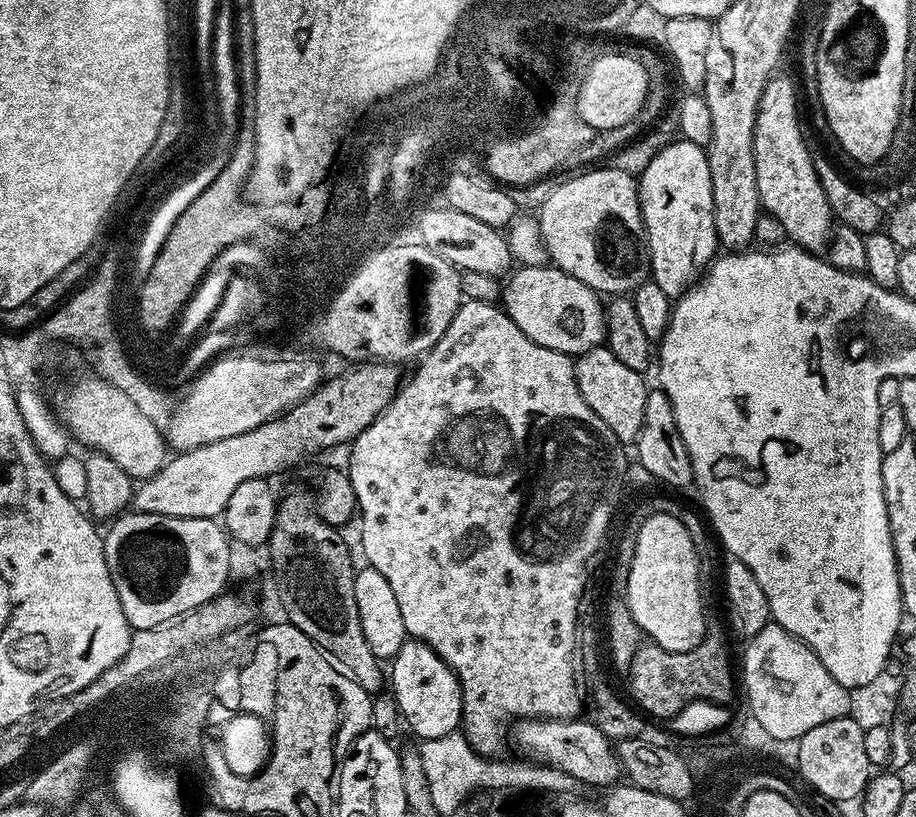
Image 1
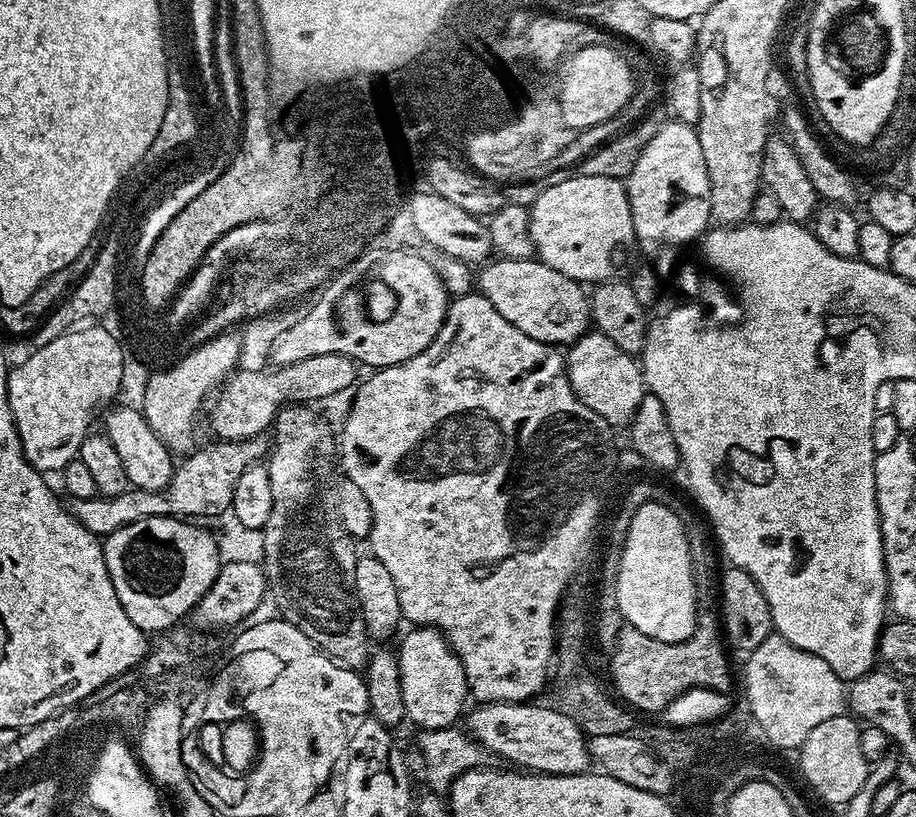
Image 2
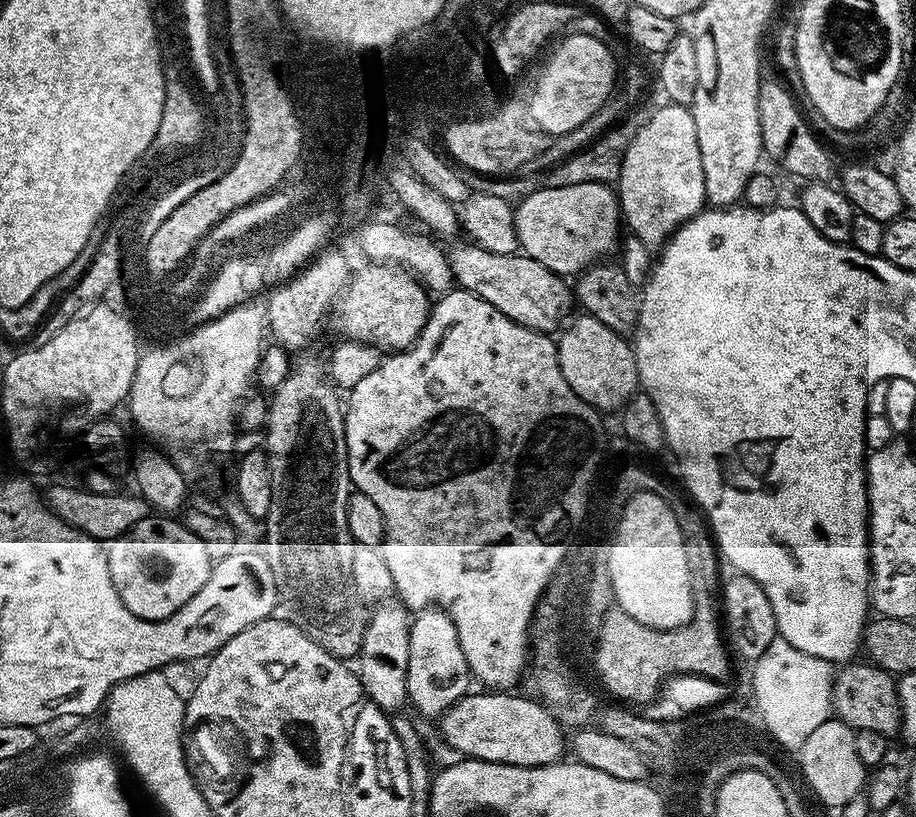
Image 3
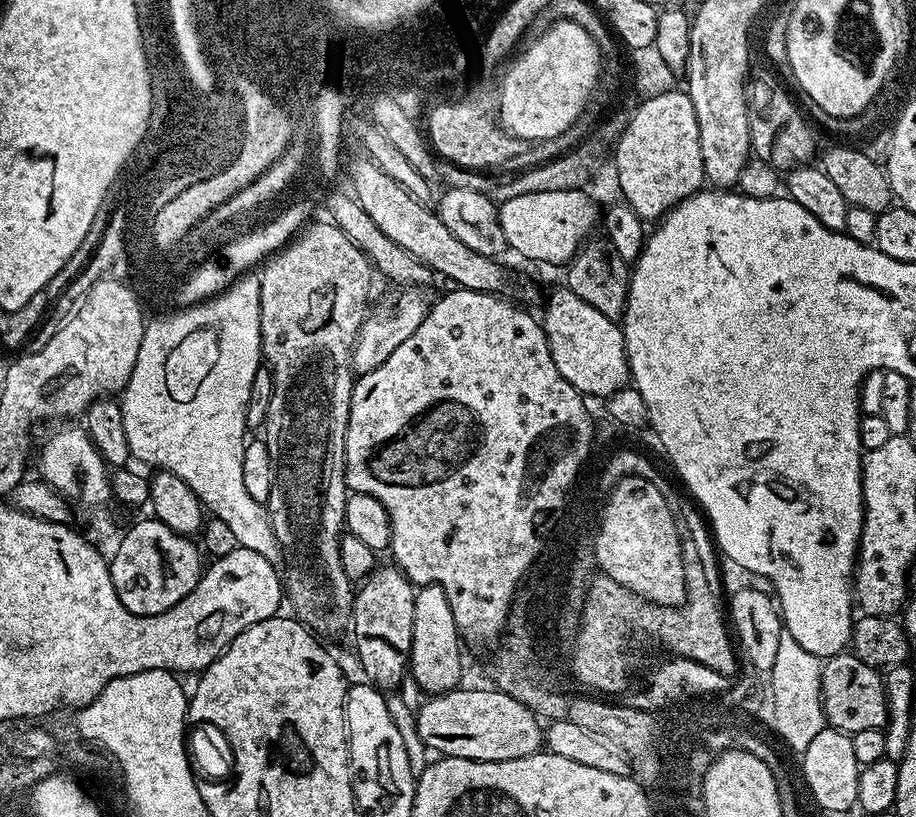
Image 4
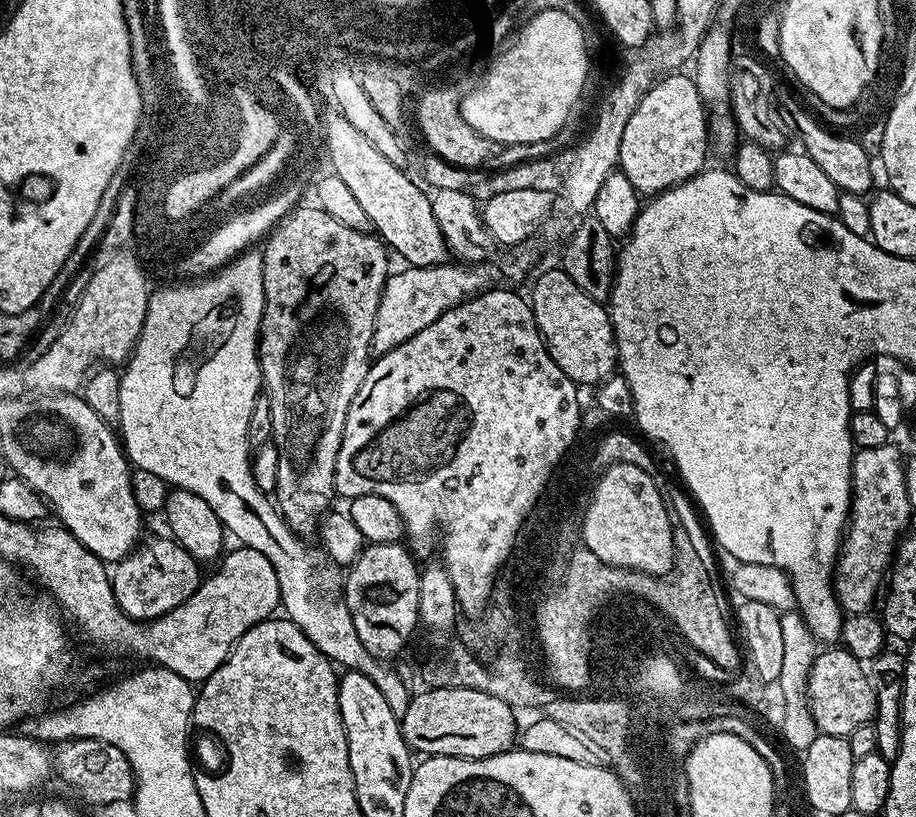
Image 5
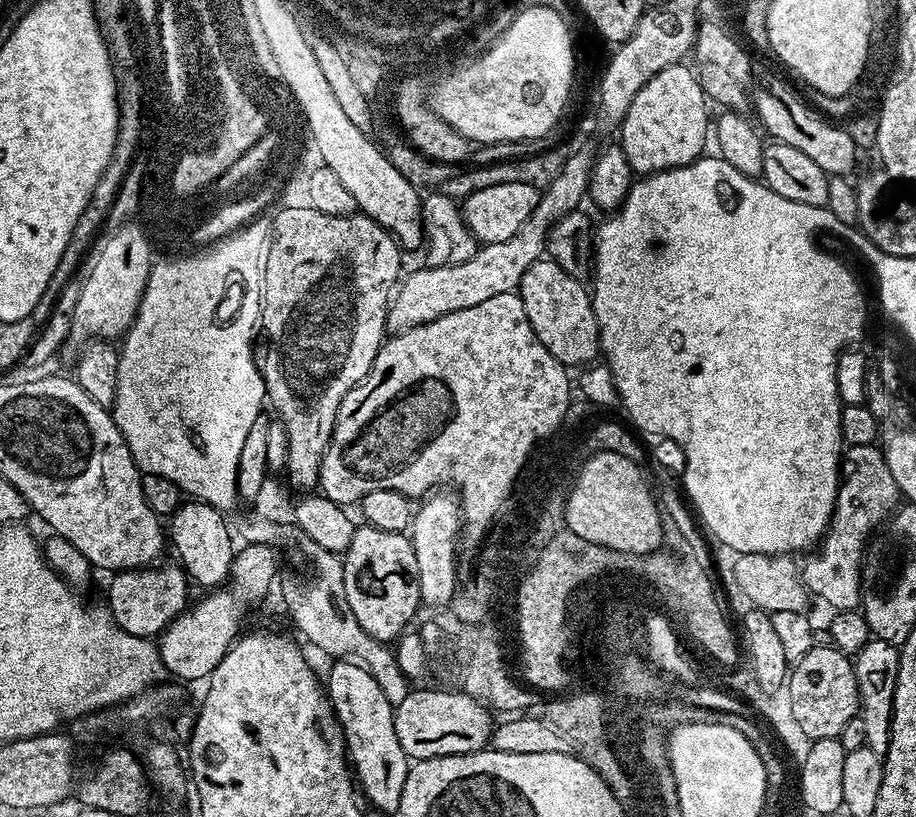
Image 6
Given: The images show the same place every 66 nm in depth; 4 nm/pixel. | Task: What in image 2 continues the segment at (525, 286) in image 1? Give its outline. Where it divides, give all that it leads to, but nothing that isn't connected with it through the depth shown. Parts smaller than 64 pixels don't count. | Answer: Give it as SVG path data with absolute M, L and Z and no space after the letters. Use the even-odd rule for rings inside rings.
M539 258L489 259L479 269L478 292L510 326L518 326L522 334L543 344L570 346L575 340L581 340L592 324L592 306L585 285L566 278L566 274L558 274L558 270L546 266Z

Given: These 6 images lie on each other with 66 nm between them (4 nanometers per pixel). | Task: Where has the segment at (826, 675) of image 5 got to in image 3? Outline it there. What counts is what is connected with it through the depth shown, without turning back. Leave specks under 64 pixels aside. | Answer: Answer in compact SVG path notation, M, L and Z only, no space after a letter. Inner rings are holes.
M849 662L835 673L832 682L832 712L835 719L850 725L857 732L878 730L885 738L900 731L900 703L896 697L896 680L893 673L883 672L871 662Z

